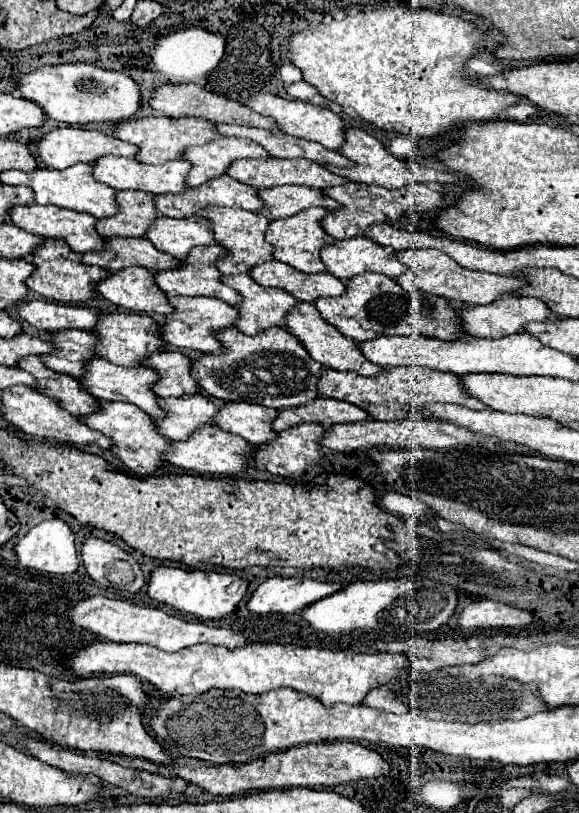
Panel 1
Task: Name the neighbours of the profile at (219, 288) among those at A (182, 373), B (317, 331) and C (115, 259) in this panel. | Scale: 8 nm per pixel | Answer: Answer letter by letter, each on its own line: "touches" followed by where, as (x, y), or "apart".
A: apart
B: apart
C: touches (170, 269)

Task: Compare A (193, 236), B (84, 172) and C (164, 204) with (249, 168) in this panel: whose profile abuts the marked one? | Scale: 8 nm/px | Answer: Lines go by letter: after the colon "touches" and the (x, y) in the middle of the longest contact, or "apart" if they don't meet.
A: apart
B: apart
C: touches (242, 182)

